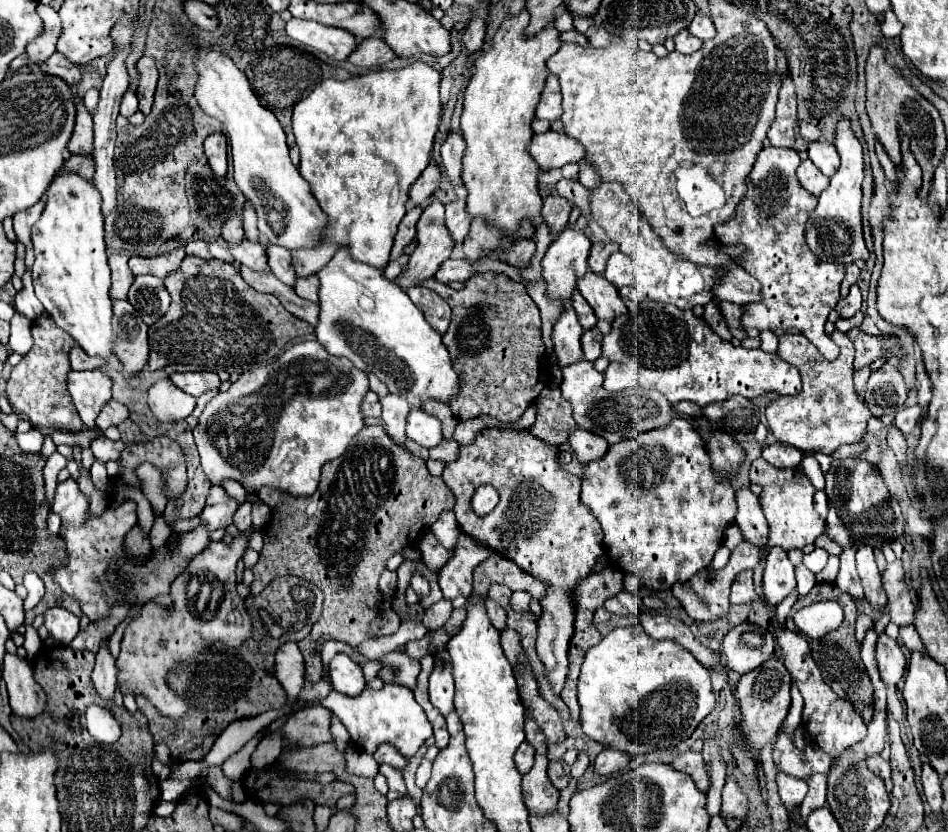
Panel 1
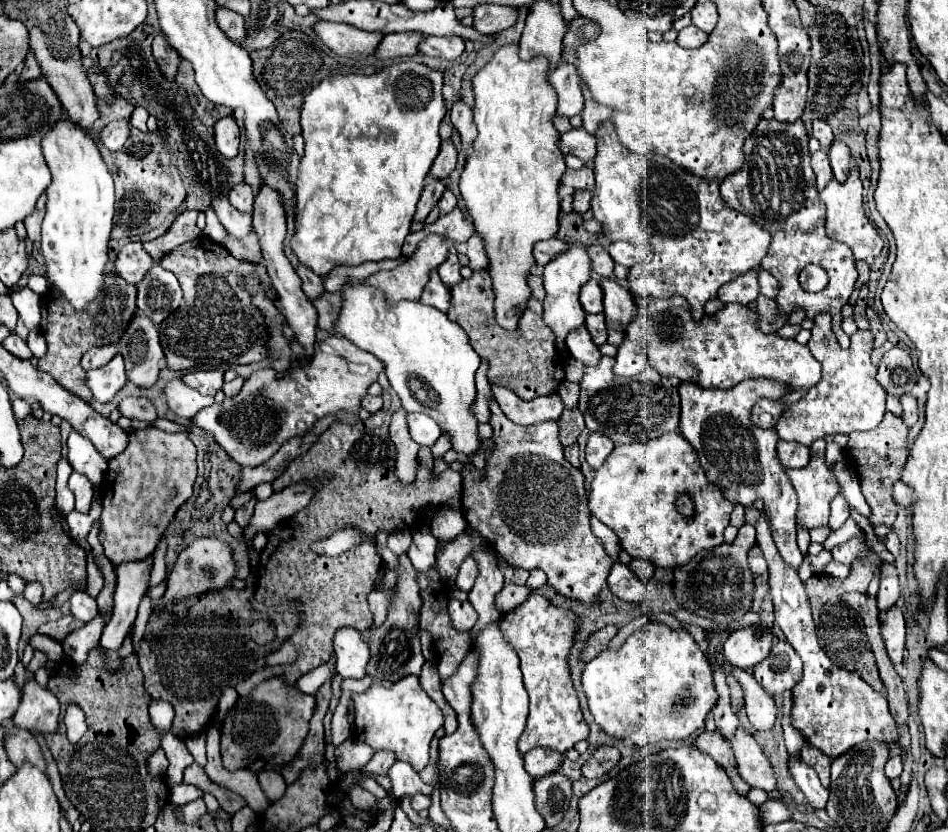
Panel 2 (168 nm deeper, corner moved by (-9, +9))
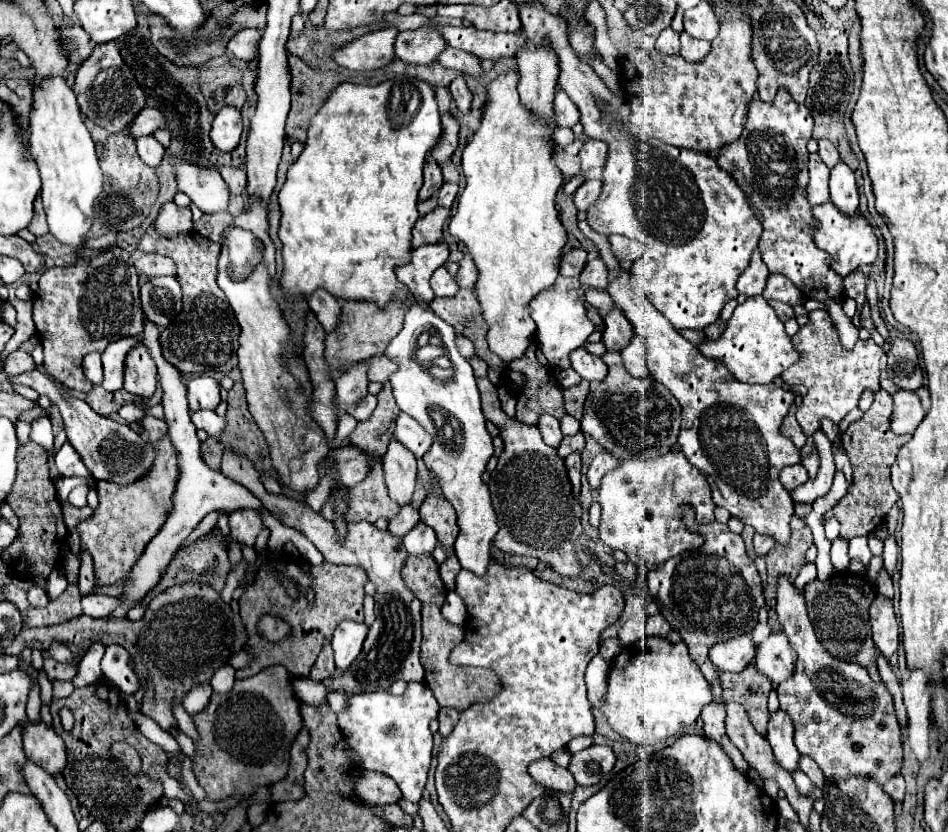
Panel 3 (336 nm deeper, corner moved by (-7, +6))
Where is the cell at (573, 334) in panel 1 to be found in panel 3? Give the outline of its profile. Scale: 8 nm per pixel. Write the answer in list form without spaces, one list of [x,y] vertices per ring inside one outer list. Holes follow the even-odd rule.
[[[585,348],[571,352],[571,368],[587,382],[601,382],[607,376],[607,364]]]

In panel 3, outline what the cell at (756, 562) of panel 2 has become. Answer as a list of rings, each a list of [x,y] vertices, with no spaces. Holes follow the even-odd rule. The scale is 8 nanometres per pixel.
[[[755,534],[755,538],[753,538],[753,546],[755,546],[755,552],[757,552],[759,556],[765,556],[765,554],[773,548],[773,540],[769,540],[769,536]]]

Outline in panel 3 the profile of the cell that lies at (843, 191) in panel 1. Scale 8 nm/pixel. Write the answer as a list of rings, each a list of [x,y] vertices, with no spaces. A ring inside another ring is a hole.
[[[831,202],[815,206],[813,208],[813,218],[819,222],[817,232],[813,236],[815,244],[819,250],[827,252],[831,258],[831,268],[839,274],[839,276],[847,276],[855,270],[859,270],[861,266],[873,264],[877,258],[877,238],[873,234],[873,228],[869,226],[869,222],[857,214],[855,218],[849,218],[845,214],[841,214]]]

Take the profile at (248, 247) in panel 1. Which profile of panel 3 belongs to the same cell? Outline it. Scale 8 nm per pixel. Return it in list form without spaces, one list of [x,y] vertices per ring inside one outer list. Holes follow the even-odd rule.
[[[173,158],[173,172],[177,180],[177,190],[185,192],[191,202],[197,204],[203,212],[221,212],[227,210],[229,190],[225,180],[215,168],[195,166],[187,160]]]

